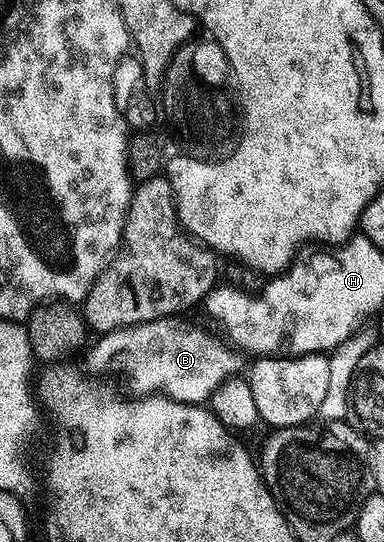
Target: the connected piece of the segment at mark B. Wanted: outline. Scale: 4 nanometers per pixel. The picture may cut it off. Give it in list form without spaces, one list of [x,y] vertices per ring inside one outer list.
[[[171,317],[154,319],[99,335],[96,343],[86,348],[86,374],[120,375],[131,397],[164,395],[178,403],[206,404],[213,389],[240,370],[240,356],[222,338],[214,339],[207,331],[175,322],[179,321]]]

